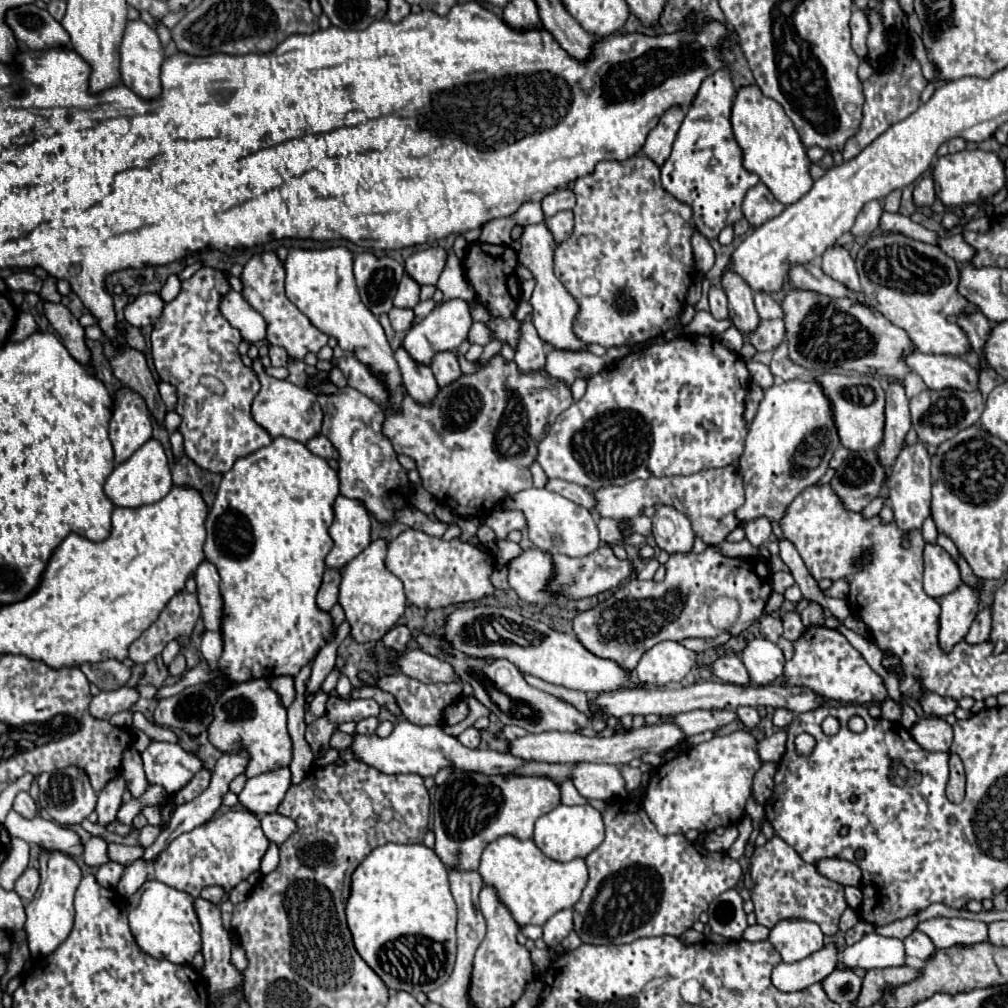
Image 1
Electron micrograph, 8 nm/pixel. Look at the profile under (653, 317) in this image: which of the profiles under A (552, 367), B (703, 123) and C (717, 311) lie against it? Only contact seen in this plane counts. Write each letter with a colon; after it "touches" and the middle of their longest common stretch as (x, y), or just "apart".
A: touches (621, 346)
B: touches (686, 204)
C: apart

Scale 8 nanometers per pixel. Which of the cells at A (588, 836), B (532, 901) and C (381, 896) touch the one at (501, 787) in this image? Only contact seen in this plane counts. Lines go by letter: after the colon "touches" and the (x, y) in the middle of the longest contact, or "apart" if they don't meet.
A: touches (540, 816)
B: touches (498, 838)
C: touches (439, 858)

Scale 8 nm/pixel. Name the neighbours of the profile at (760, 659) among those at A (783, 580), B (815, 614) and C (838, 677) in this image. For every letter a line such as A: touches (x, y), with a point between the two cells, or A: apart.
A: apart
B: apart
C: touches (782, 670)

